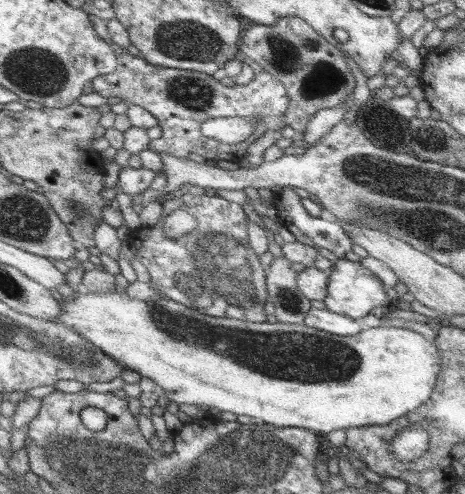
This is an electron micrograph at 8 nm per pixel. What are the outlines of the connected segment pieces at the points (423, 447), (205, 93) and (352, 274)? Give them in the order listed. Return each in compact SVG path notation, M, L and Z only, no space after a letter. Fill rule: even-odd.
M409 426L401 430L391 442L391 453L399 460L412 462L422 458L429 449L429 434L425 428Z
M111 44L117 56L114 72L93 78L94 92L104 98L118 96L128 105L141 106L148 110L162 128L162 136L152 141L149 149L156 153L166 153L176 158L188 158L189 154L197 154L206 160L224 160L224 156L232 156L232 160L243 159L247 149L268 130L281 131L286 128L282 122L284 112L288 111L289 98L286 87L271 74L258 66L254 66L255 77L248 84L225 86L206 73L180 70L162 66L154 66L141 56L128 53L127 49ZM214 118L258 118L260 123L254 127L254 133L246 141L238 145L224 145L212 141L202 135L201 125Z
M345 258L339 259L329 270L327 293L323 301L326 310L356 320L370 314L372 308L376 308L376 306L392 308L383 282L377 276L374 276L370 270L360 266L359 262L351 262Z

